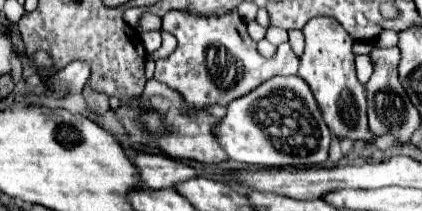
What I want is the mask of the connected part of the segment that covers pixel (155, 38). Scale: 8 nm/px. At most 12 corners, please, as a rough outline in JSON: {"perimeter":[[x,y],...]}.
{"perimeter":[[141,32],[147,54],[161,46],[161,32]]}

